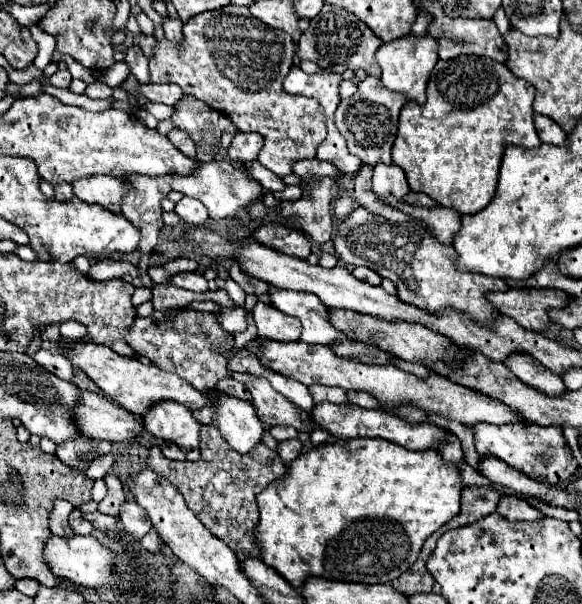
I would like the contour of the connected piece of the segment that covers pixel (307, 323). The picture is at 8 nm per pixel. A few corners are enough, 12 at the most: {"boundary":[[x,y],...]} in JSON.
{"boundary":[[270,289],[272,305],[302,321],[300,341],[348,341],[316,295]]}

